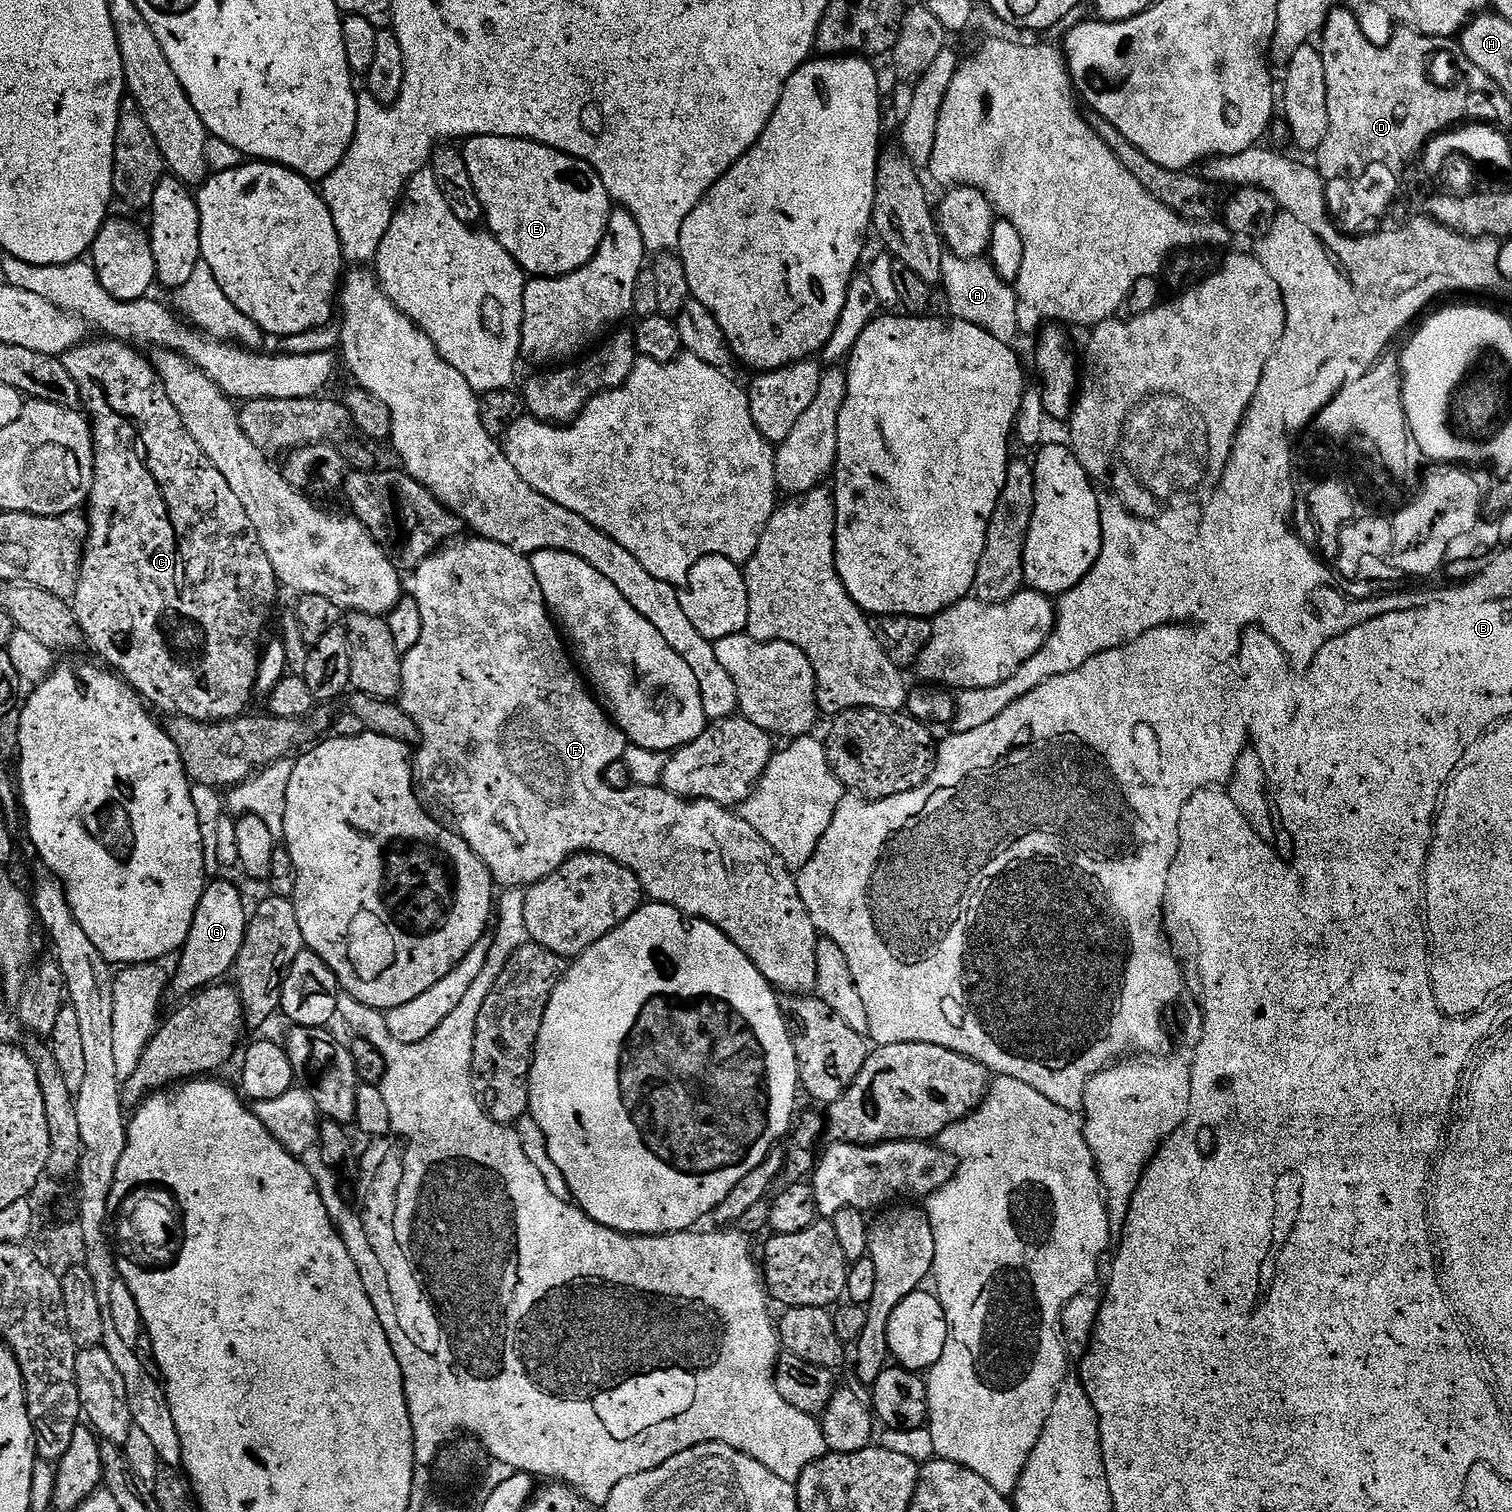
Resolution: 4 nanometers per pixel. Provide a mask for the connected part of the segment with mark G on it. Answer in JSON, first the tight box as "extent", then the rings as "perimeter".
{"extent":[170,880,250,998],"perimeter":[[[216,880],[204,889],[204,897],[196,907],[194,922],[190,926],[188,940],[178,953],[180,965],[176,968],[176,976],[171,977],[170,988],[180,998],[195,994],[219,981],[233,971],[236,959],[242,950],[244,932],[248,928],[250,916],[244,913],[244,900],[240,892],[228,880]]]}

